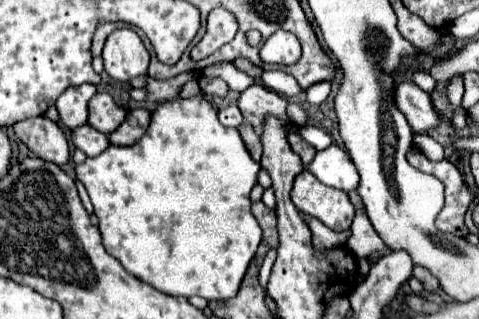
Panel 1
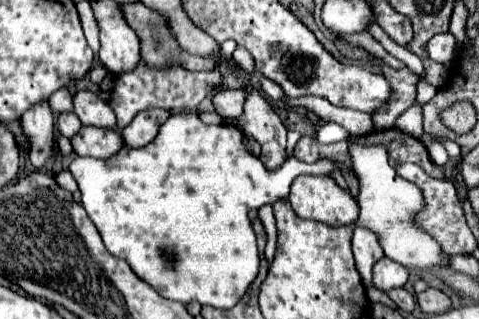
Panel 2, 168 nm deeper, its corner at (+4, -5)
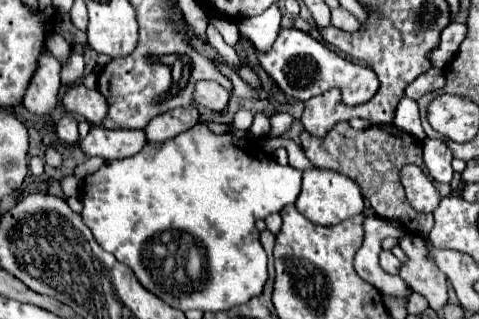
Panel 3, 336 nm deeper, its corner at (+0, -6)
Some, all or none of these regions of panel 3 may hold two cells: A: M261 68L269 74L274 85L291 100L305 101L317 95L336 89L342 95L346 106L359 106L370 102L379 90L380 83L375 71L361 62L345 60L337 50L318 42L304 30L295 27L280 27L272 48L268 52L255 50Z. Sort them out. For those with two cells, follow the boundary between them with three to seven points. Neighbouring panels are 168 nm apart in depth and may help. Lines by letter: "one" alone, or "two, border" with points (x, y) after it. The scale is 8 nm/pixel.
A: one

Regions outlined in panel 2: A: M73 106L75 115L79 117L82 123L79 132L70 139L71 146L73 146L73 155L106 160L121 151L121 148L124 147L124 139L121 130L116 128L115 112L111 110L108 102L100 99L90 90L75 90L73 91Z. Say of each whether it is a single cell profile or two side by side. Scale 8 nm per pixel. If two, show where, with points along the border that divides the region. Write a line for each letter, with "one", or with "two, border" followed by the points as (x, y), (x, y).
A: two, border (82, 125), (91, 124), (115, 128)

